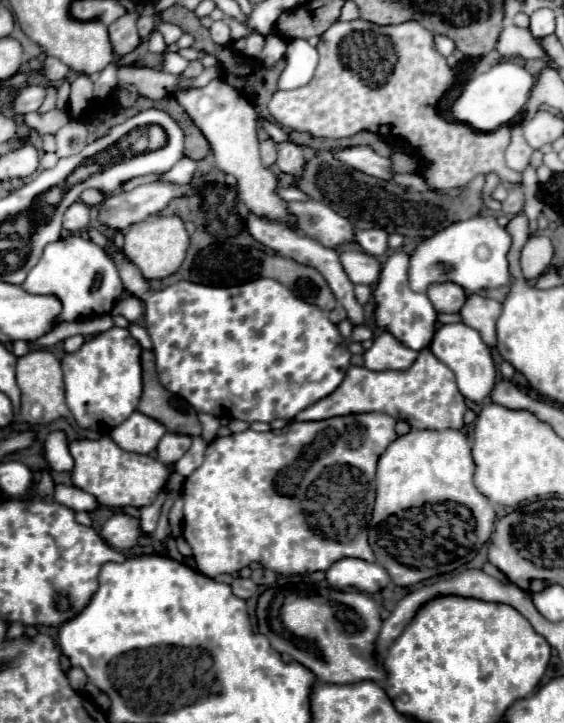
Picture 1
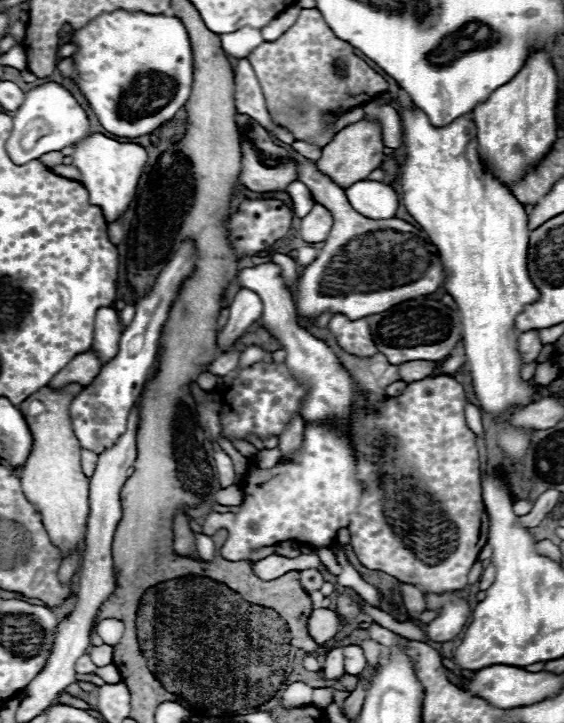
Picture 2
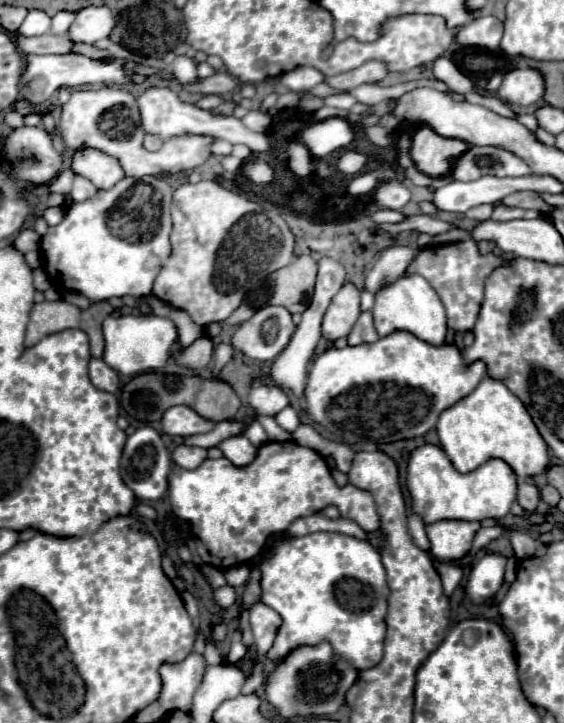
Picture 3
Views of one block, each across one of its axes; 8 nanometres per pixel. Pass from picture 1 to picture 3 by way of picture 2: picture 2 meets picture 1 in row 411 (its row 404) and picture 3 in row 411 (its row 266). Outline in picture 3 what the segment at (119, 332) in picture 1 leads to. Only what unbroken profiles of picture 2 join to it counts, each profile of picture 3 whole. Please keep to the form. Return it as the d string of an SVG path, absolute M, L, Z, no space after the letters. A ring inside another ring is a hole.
M172 406L162 414L162 430L170 436L194 436L194 434L204 434L212 430L214 422L202 418L188 406Z

